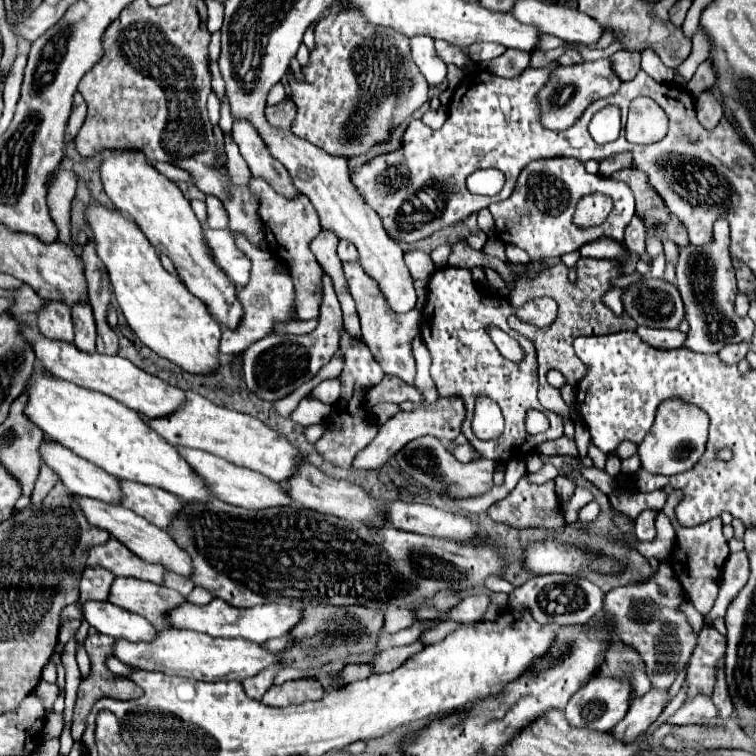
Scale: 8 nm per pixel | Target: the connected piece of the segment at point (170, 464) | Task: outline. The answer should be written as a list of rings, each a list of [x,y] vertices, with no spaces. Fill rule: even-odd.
[[[41,369],[33,371],[25,385],[25,393],[27,403],[23,413],[31,423],[35,423],[47,437],[63,443],[67,449],[95,463],[109,475],[161,487],[187,503],[205,503],[209,499],[209,491],[205,489],[201,477],[191,471],[173,445],[141,421],[137,411],[99,391],[79,387],[55,375],[43,375]]]

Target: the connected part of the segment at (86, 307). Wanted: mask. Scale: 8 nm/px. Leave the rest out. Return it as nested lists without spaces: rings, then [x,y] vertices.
[[[81,301],[73,307],[73,325],[75,325],[75,345],[81,351],[95,351],[95,319],[91,305]]]

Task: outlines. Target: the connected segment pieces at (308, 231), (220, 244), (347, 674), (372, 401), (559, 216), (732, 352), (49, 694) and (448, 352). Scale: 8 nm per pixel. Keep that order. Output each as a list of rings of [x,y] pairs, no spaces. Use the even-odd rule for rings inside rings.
[[[251,177],[249,189],[259,201],[259,217],[265,223],[265,235],[271,255],[281,259],[289,267],[297,295],[297,317],[303,321],[315,319],[319,315],[319,305],[321,305],[321,265],[311,255],[309,243],[321,233],[317,211],[313,209],[307,195],[297,193],[295,197],[287,199],[261,177]]]
[[[205,229],[205,243],[209,247],[209,253],[213,261],[223,269],[223,273],[237,285],[245,287],[249,281],[251,261],[235,247],[233,231],[213,231]]]
[[[351,663],[351,665],[345,665],[341,677],[343,677],[343,681],[353,683],[353,681],[357,681],[357,679],[367,679],[369,675],[373,675],[373,665],[371,665],[371,663],[365,663],[365,665]]]
[[[385,375],[385,379],[373,389],[373,393],[369,393],[369,405],[377,405],[379,401],[389,401],[389,403],[403,403],[403,401],[413,401],[413,403],[421,403],[421,397],[417,393],[417,389],[397,377]]]
[[[557,157],[557,159],[539,159],[529,163],[529,167],[521,171],[513,195],[505,201],[491,203],[489,211],[495,219],[495,231],[501,241],[521,247],[523,251],[529,253],[531,259],[543,259],[543,257],[561,257],[569,251],[577,251],[581,245],[595,241],[603,235],[623,241],[623,231],[635,213],[635,201],[633,201],[633,191],[627,183],[613,181],[609,177],[589,175],[579,161]],[[591,193],[605,193],[613,197],[615,207],[611,215],[605,219],[605,223],[587,229],[575,227],[571,221],[575,205],[583,195]]]
[[[737,343],[737,345],[725,345],[717,355],[719,355],[719,359],[723,361],[723,363],[727,363],[727,365],[737,365],[743,357],[745,357],[745,353],[747,353],[747,349],[749,349],[749,345],[747,343]]]
[[[43,679],[39,681],[39,685],[37,685],[35,691],[33,691],[33,695],[43,703],[45,709],[51,709],[51,707],[53,707],[53,701],[55,701],[57,693],[59,693],[59,687],[53,685],[53,683],[47,683],[47,681],[43,681]]]
[[[443,267],[443,269],[435,271],[433,277],[429,279],[429,305],[433,305],[433,313],[429,315],[425,311],[421,337],[423,337],[423,341],[431,353],[431,359],[433,359],[431,377],[433,377],[441,395],[463,397],[465,407],[467,407],[467,417],[463,421],[461,431],[467,435],[467,439],[473,443],[473,447],[483,457],[493,459],[497,463],[507,463],[511,459],[525,459],[535,451],[535,447],[527,445],[527,441],[529,441],[529,433],[525,431],[527,409],[543,411],[551,423],[551,429],[547,433],[537,435],[537,445],[543,441],[549,441],[549,439],[559,439],[563,435],[563,419],[557,413],[551,413],[541,407],[541,403],[537,399],[535,347],[533,347],[533,343],[529,343],[529,339],[525,339],[523,335],[519,335],[517,331],[513,331],[509,327],[507,315],[525,315],[525,321],[531,321],[541,327],[541,325],[549,325],[555,319],[557,303],[549,297],[541,297],[541,299],[525,303],[521,309],[513,309],[507,299],[485,297],[481,293],[481,289],[477,289],[475,285],[477,283],[473,283],[469,269],[459,269],[459,267]],[[489,323],[499,325],[513,339],[521,341],[521,349],[525,351],[523,361],[515,363],[515,361],[505,359],[499,353],[499,349],[495,347],[495,343],[491,341],[491,337],[487,333]],[[477,395],[485,395],[485,397],[497,401],[497,405],[501,407],[503,417],[505,417],[505,431],[503,431],[501,439],[481,441],[473,435],[471,415],[473,415]]]

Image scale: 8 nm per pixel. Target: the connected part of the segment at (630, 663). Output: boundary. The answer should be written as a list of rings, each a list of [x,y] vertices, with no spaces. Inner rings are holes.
[[[615,639],[609,645],[609,649],[605,651],[605,655],[607,655],[605,663],[599,667],[601,675],[629,681],[633,697],[641,697],[651,689],[651,683],[645,675],[643,659],[635,649],[623,645],[619,639]],[[613,667],[617,667],[617,669],[613,669]]]

